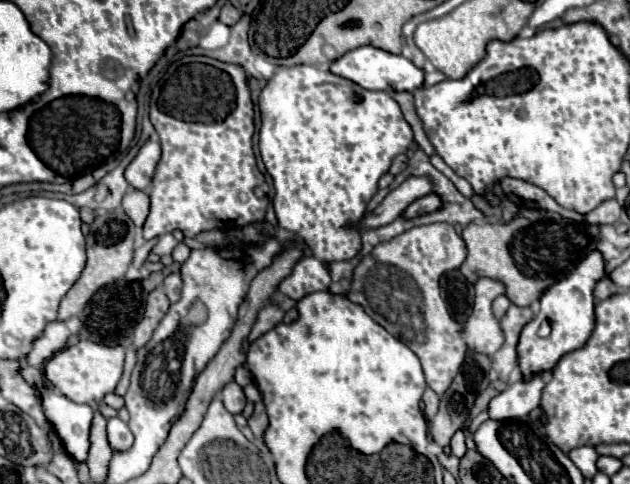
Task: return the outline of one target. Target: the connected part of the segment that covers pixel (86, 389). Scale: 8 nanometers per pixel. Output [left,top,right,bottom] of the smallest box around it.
[44,340,124,408]

